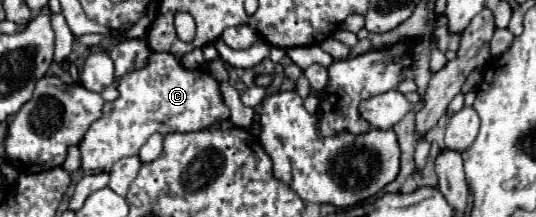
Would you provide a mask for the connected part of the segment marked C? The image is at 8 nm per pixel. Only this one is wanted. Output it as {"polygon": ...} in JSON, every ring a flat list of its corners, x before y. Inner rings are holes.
{"polygon":[[153,53,147,67,127,73,121,79,119,93,119,99,105,103,103,117,91,125,79,143,85,173,109,171,115,161,137,155,153,133,199,131,229,119,229,109,219,95,217,81,207,71,183,69,171,53]]}

